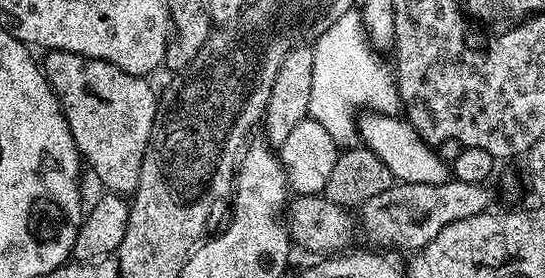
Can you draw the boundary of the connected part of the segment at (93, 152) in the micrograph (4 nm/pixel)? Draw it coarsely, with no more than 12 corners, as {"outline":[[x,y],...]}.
{"outline":[[45,57],[81,160],[133,194],[158,118],[146,77]]}

